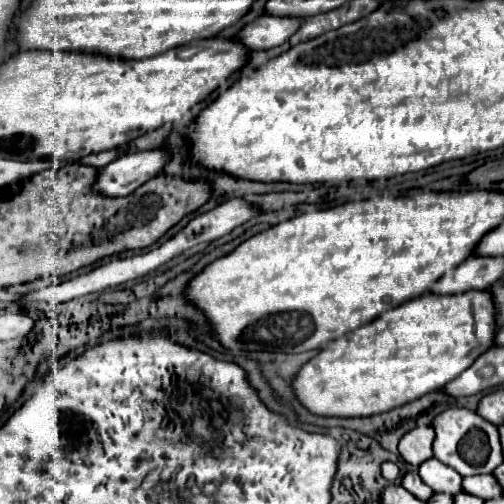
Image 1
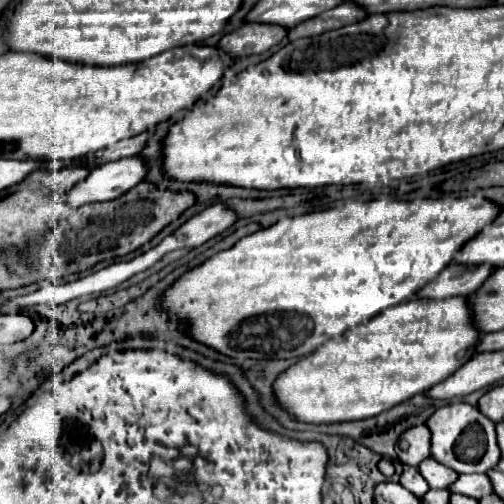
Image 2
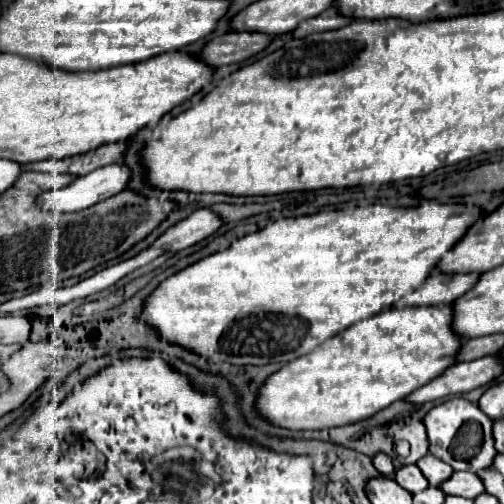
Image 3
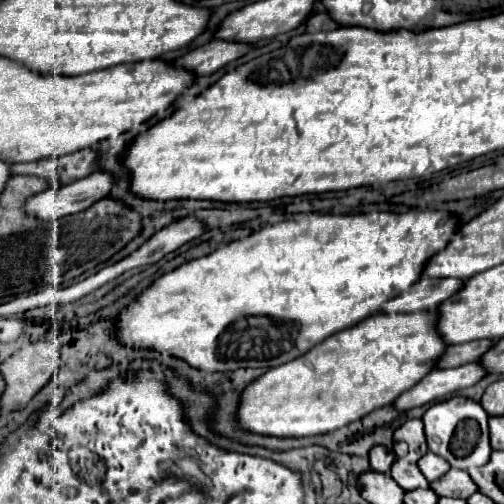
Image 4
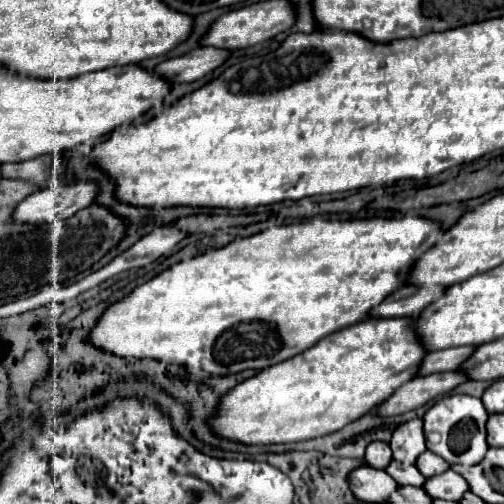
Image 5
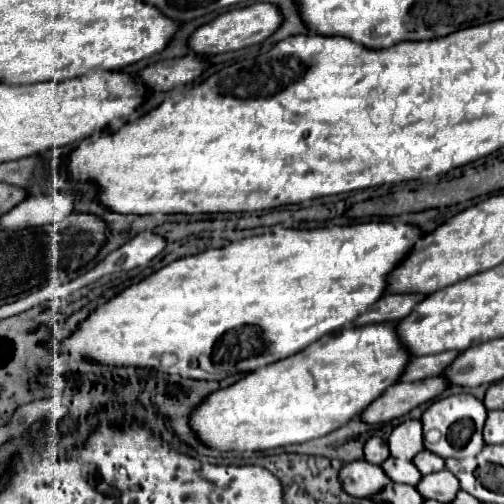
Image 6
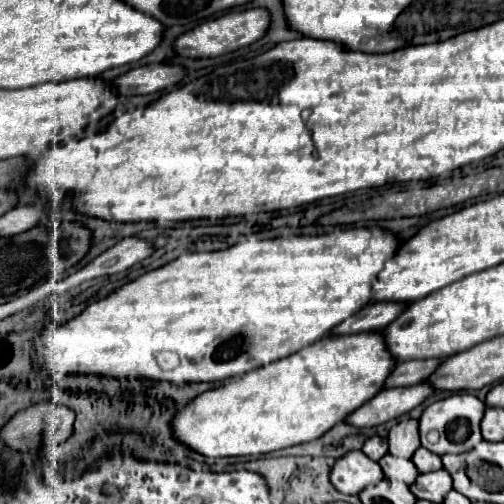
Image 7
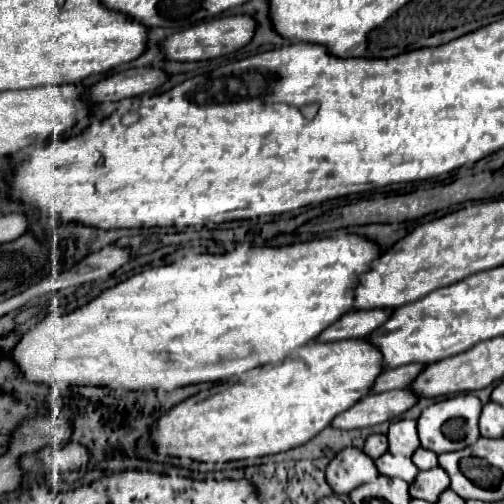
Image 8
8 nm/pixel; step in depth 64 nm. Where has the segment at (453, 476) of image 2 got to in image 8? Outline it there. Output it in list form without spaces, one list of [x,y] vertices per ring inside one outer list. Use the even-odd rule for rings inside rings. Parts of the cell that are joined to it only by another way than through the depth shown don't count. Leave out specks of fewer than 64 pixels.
[[[418,448],[412,456],[412,462],[418,466],[418,470],[430,470],[430,468],[438,466],[438,456],[432,450]]]

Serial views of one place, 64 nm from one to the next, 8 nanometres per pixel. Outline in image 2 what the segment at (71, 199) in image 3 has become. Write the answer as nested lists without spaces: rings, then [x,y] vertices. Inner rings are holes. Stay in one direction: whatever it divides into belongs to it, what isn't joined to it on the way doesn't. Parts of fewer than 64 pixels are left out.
[[[128,156],[116,162],[106,162],[94,168],[84,182],[76,184],[66,194],[66,202],[76,208],[86,202],[114,200],[126,194],[130,188],[138,186],[146,174],[148,164],[142,156]]]

